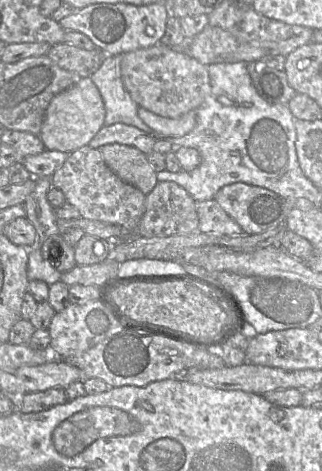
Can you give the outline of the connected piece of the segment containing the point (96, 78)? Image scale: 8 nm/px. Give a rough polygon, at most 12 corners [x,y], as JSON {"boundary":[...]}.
{"boundary":[[122,54],[90,77],[106,109],[104,125],[124,123],[162,139],[138,116],[121,77]]}

